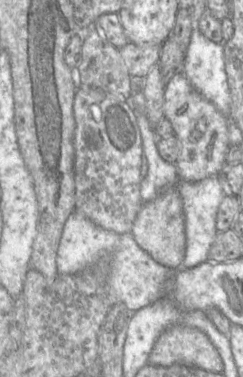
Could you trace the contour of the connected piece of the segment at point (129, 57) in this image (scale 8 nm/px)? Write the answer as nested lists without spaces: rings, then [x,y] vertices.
[[[129,42],[119,49],[130,76],[145,78],[159,62],[161,45],[136,45]]]

